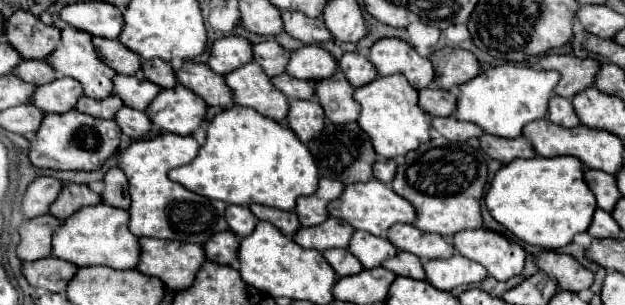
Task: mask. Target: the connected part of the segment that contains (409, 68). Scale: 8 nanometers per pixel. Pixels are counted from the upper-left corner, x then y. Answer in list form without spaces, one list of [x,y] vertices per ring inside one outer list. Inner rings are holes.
[[[399,38],[377,40],[367,58],[375,66],[377,76],[403,74],[417,90],[427,88],[435,80],[429,58],[419,56],[407,42]]]

